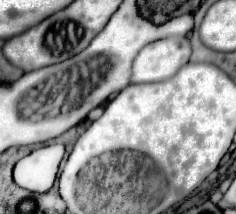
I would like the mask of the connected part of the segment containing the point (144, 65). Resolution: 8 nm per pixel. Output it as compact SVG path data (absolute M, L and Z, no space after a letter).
M170 36L152 42L140 50L132 64L132 84L162 82L172 78L190 58L190 40Z

